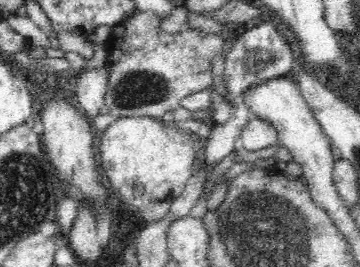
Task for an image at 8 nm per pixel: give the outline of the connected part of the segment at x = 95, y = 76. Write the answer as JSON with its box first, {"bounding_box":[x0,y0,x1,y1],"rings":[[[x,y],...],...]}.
{"bounding_box":[72,67,108,118],"rings":[[[106,67],[91,71],[83,69],[76,74],[72,86],[86,117],[95,118],[100,115],[100,109],[105,107],[108,79]]]}

